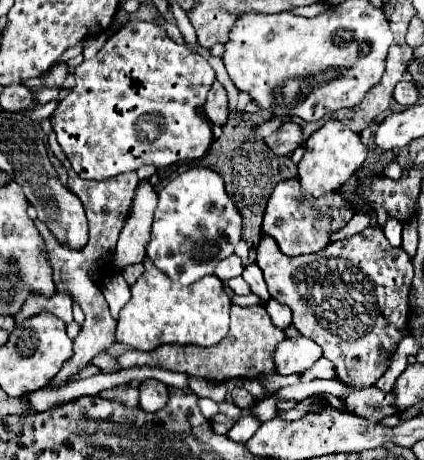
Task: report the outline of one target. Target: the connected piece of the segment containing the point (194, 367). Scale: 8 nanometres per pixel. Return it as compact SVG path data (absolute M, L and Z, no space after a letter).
M231 305L231 329L229 335L213 347L197 347L197 345L161 345L153 351L127 351L123 353L117 363L121 369L127 367L161 367L169 371L181 371L191 377L203 377L211 381L227 381L231 377L245 377L255 379L259 375L279 375L275 373L273 353L275 345L285 341L285 331L271 323L269 313L263 305L255 307L239 307Z

